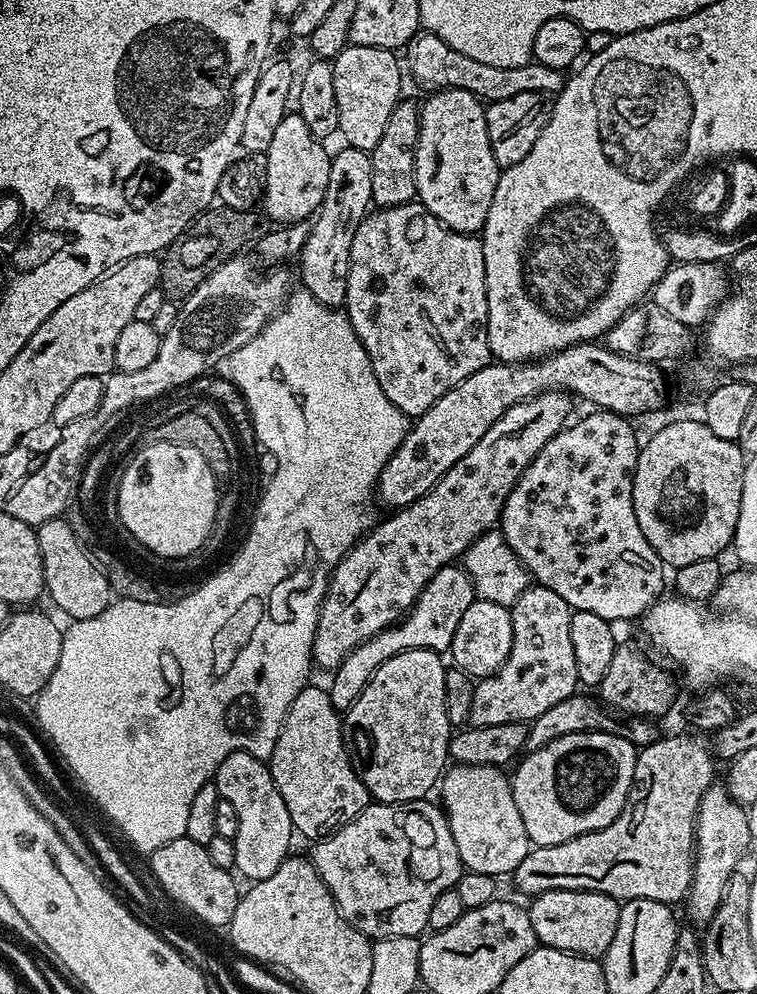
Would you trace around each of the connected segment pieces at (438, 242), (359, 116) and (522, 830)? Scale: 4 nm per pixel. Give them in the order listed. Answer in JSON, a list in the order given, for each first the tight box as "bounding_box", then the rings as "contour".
[{"bounding_box":[346,202,493,418],"contour":[[[419,202],[369,211],[354,230],[346,311],[370,358],[382,394],[410,418],[430,410],[442,394],[454,390],[458,382],[466,382],[470,374],[482,370],[493,359],[488,341],[486,262],[481,237],[450,230]]]},{"bounding_box":[331,44,401,154],"contour":[[[349,44],[331,61],[334,74],[334,98],[338,102],[338,132],[344,135],[343,143],[347,147],[371,154],[374,146],[378,146],[382,138],[382,130],[386,130],[386,122],[390,122],[390,114],[394,106],[401,101],[399,64],[397,53],[391,48],[358,46],[357,44]]]},{"bounding_box":[438,763,530,878],"contour":[[[453,763],[445,771],[439,785],[438,797],[444,815],[448,818],[450,834],[454,834],[454,846],[458,846],[458,854],[462,858],[465,869],[474,874],[490,874],[497,878],[515,873],[517,866],[526,858],[530,850],[530,841],[526,834],[526,825],[522,822],[522,814],[518,814],[518,806],[514,806],[512,781],[506,775],[503,767],[487,764],[474,766],[473,764]]]}]

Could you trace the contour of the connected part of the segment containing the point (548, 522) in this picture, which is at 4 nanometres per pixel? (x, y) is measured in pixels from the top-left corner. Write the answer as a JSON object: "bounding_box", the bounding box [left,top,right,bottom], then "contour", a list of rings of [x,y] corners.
{"bounding_box":[498,410,666,622],"contour":[[[592,410],[589,416],[582,417],[577,424],[569,423],[558,434],[554,434],[554,438],[550,438],[550,442],[546,442],[546,446],[542,446],[542,450],[538,450],[534,462],[530,462],[530,466],[526,466],[526,470],[522,474],[522,478],[518,478],[514,490],[510,490],[510,498],[506,498],[498,525],[504,541],[514,550],[514,554],[518,554],[518,558],[528,568],[529,575],[535,583],[546,586],[550,590],[554,590],[554,594],[566,598],[566,602],[573,610],[578,612],[590,610],[590,614],[598,614],[598,618],[606,618],[609,622],[632,620],[635,616],[636,619],[643,617],[649,606],[661,599],[662,593],[665,591],[663,588],[666,565],[654,550],[654,546],[650,546],[650,542],[646,542],[646,534],[642,534],[642,530],[638,526],[638,518],[634,514],[632,479],[642,444],[639,439],[636,441],[636,432],[632,429],[631,423],[633,424],[633,421],[629,417],[619,416],[617,412]]]}

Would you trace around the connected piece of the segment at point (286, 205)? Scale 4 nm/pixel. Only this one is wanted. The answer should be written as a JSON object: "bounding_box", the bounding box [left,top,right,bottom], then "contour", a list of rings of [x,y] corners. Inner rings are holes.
{"bounding_box":[262,114,332,225],"contour":[[[289,114],[282,118],[270,150],[266,153],[266,186],[262,211],[269,221],[277,225],[293,224],[299,220],[315,217],[322,198],[326,194],[326,182],[330,182],[332,156],[316,141],[317,133],[299,114]]]}

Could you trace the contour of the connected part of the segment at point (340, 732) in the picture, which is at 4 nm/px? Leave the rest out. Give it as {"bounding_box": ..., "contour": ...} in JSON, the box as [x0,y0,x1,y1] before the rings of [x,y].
{"bounding_box":[266,686,370,842],"contour":[[[309,686],[290,702],[282,730],[274,742],[274,754],[266,762],[272,771],[274,786],[286,802],[290,822],[300,832],[315,842],[350,823],[370,802],[366,786],[352,769],[352,759],[344,744],[344,721],[341,709],[330,702],[327,687]]]}

